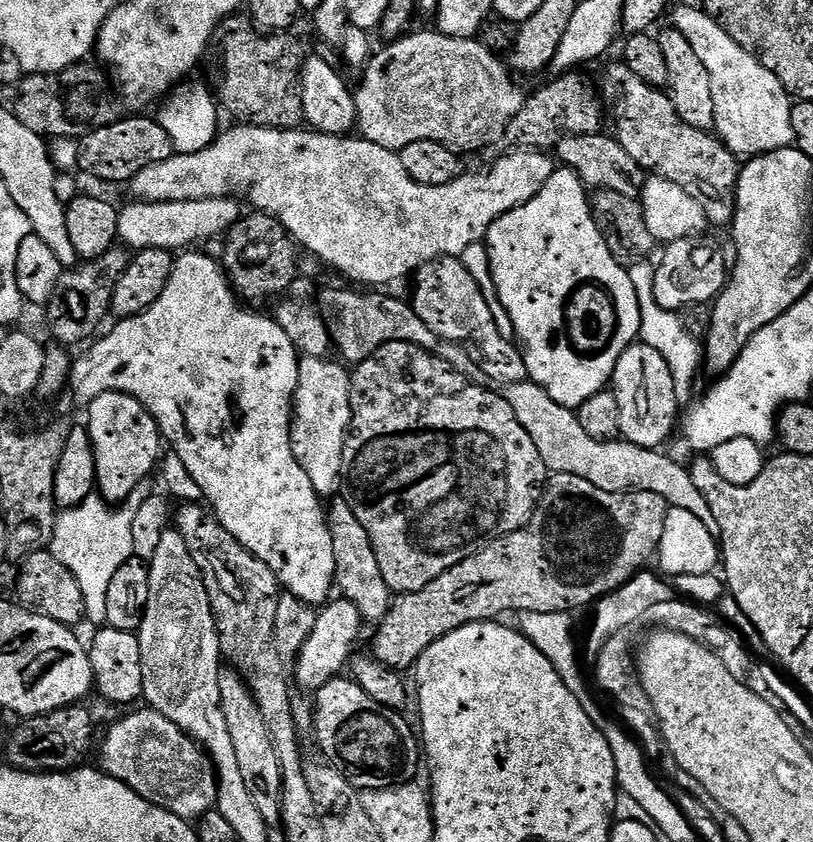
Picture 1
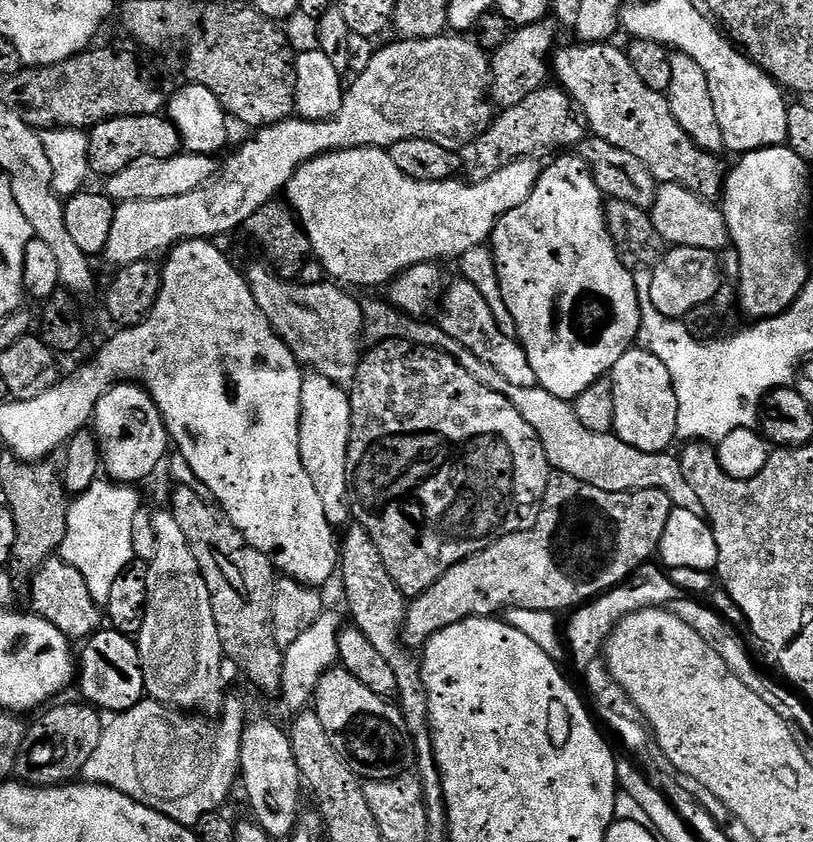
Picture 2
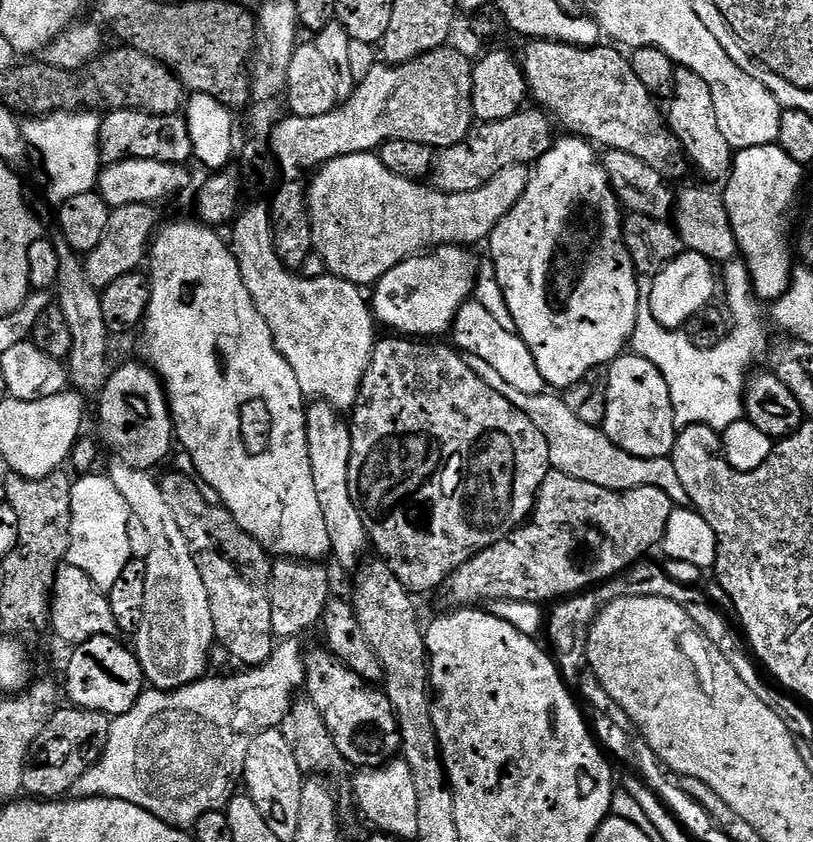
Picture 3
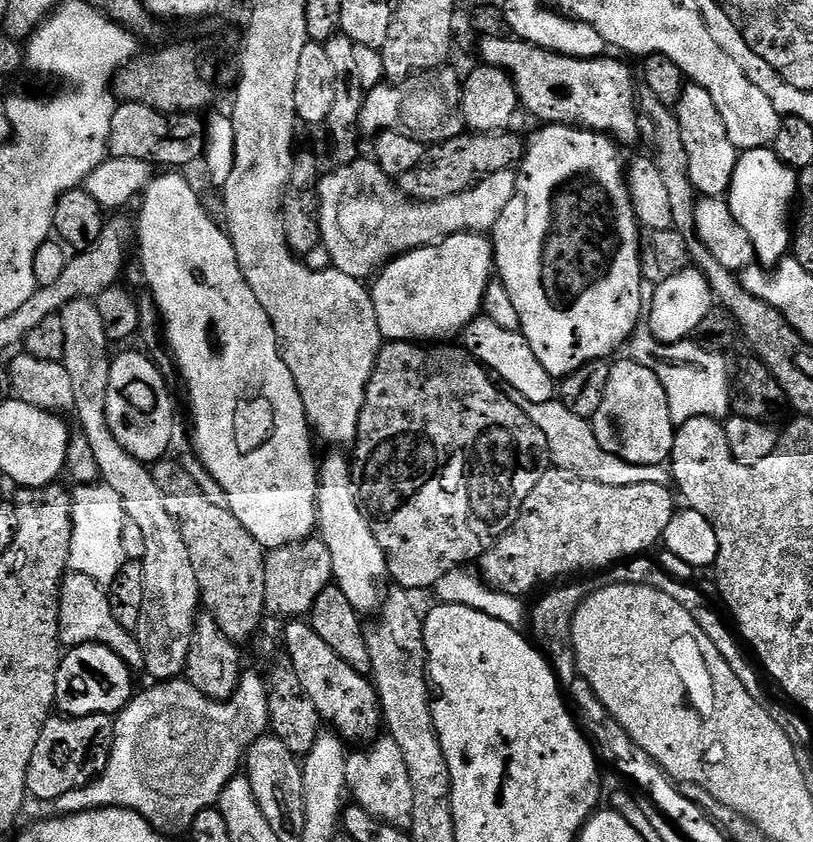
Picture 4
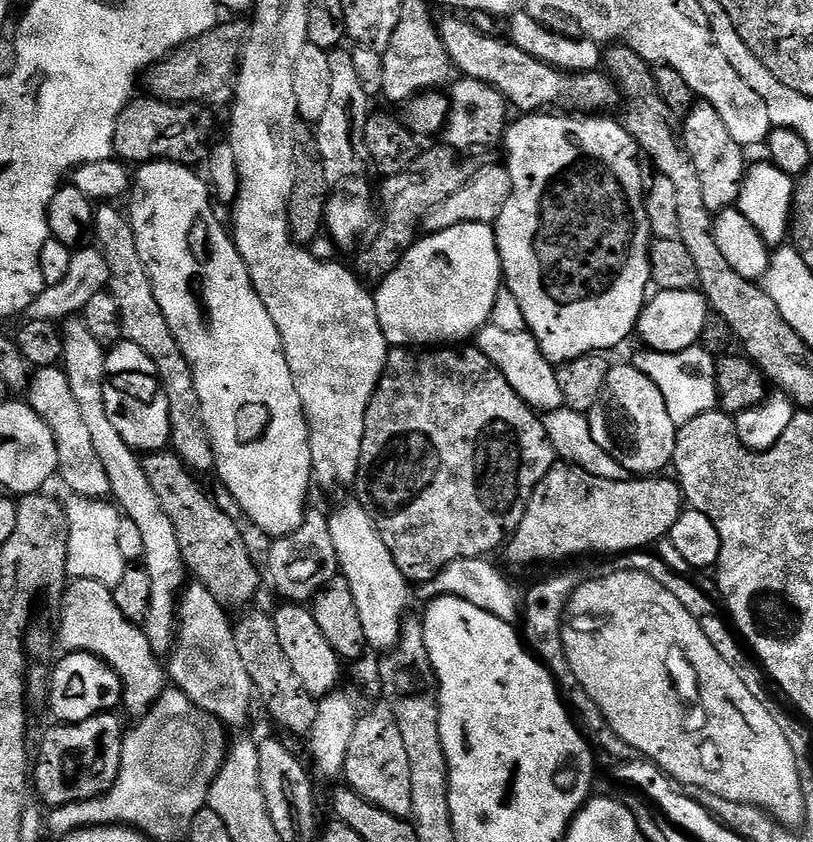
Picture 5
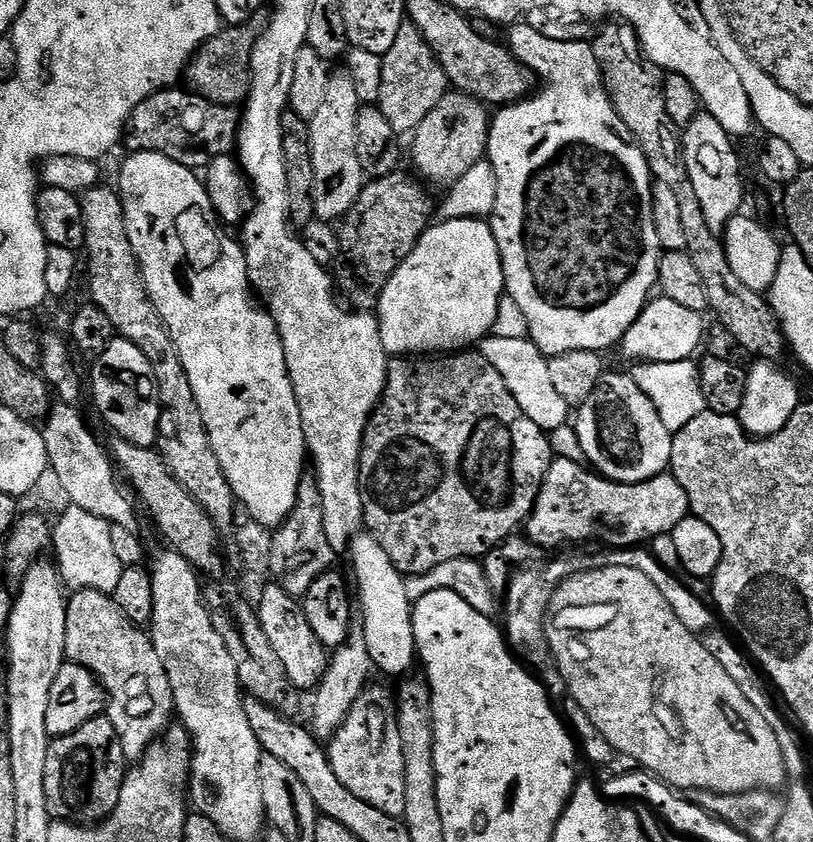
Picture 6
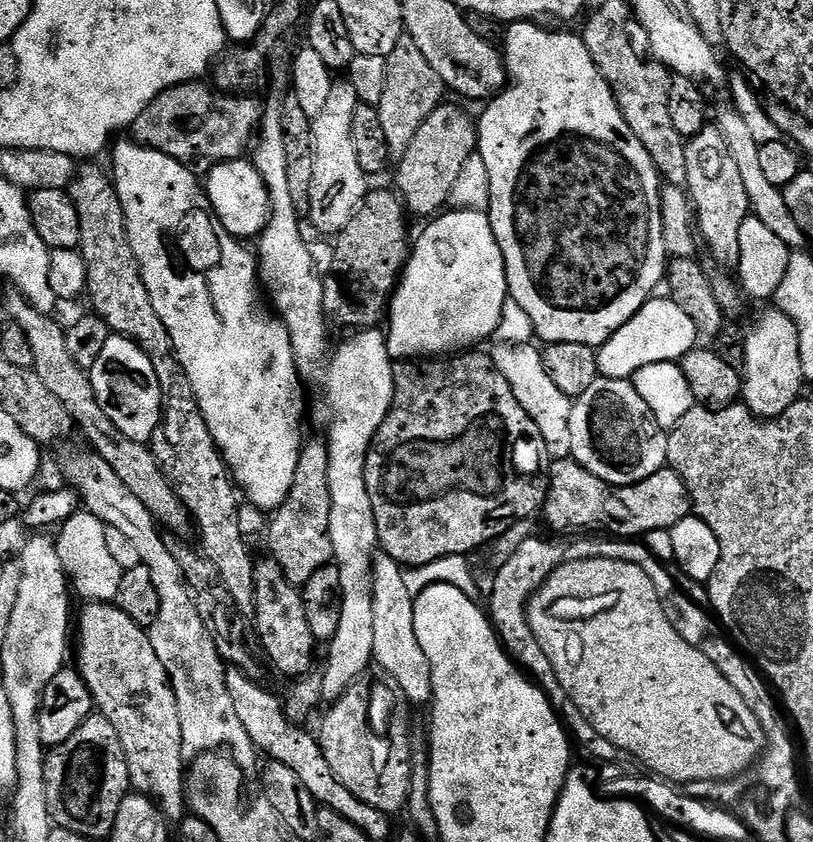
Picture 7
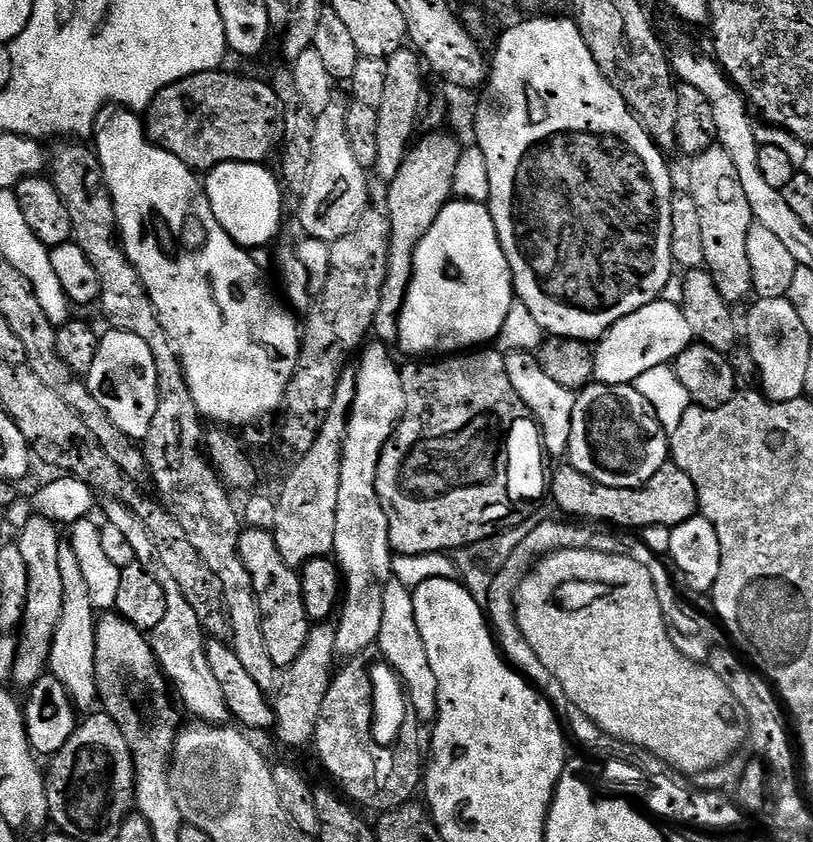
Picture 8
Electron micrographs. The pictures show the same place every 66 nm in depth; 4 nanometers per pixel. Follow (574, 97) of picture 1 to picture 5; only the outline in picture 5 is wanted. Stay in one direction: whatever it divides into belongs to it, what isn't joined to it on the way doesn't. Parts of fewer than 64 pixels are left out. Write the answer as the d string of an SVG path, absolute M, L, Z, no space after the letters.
M441 146L441 148L425 147L420 155L414 158L414 162L410 162L410 166L406 166L406 170L402 170L402 174L385 176L379 181L380 200L378 196L378 204L379 207L380 204L384 207L384 221L380 224L380 233L364 249L361 247L355 253L357 256L354 271L361 281L369 282L368 280L373 280L373 282L379 282L390 275L399 264L401 253L416 243L418 229L423 225L424 217L427 216L428 211L434 206L438 206L438 202L446 202L446 198L450 198L450 194L458 194L458 190L462 190L462 186L466 186L466 182L470 182L470 178L478 170L478 164L475 164L472 160L460 160L460 156L461 153L457 149L447 146Z

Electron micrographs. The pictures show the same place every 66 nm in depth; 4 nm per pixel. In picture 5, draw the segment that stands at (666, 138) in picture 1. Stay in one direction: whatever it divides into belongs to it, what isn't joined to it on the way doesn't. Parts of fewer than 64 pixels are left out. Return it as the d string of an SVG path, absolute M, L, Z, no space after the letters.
M448 14L445 20L439 21L440 37L446 46L446 50L452 59L453 69L461 77L469 80L477 80L478 82L486 82L490 86L494 86L513 109L517 108L520 114L536 114L541 110L548 110L553 104L556 110L575 110L580 114L604 114L621 103L620 90L616 87L616 81L611 76L600 70L590 72L569 72L562 68L555 68L552 64L542 62L538 58L534 58L530 54L526 54L519 46L509 42L504 38L495 36L487 36L482 34L471 23L459 20L459 15Z

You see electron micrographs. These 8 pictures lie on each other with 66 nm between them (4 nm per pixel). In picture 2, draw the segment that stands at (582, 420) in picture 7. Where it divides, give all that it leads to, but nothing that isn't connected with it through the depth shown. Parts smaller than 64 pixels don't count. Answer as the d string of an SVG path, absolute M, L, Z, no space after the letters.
M633 346L612 367L610 373L612 393L614 394L614 435L622 442L643 452L668 452L672 443L677 443L676 423L678 422L678 398L670 378L670 370L658 362L654 354L645 348Z

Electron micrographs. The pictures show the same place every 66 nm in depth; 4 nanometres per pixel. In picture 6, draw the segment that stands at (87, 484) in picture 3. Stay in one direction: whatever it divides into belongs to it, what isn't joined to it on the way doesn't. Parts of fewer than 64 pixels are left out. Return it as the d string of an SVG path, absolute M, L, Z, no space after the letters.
M70 507L59 513L52 530L52 548L55 563L58 565L60 579L68 590L98 590L112 593L118 586L118 578L122 578L124 564L118 562L114 554L114 546L110 539L112 525L108 521L88 514L81 508Z

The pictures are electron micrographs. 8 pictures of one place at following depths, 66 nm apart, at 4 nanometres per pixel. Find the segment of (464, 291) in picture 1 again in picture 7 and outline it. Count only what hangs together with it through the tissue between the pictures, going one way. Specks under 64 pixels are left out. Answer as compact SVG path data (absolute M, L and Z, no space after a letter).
M535 343L527 344L499 344L495 349L491 349L490 355L494 366L510 382L510 390L514 390L514 398L530 414L530 418L538 426L540 436L544 439L545 445L552 444L567 445L570 438L570 414L572 413L573 397L562 394L558 386L554 386L554 381L550 374L546 374L544 365L544 353Z

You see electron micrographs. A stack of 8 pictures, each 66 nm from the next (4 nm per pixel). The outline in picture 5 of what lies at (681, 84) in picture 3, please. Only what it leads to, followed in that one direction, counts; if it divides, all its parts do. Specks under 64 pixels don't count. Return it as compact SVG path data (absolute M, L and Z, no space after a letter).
M703 102L693 103L688 115L682 120L682 139L688 157L694 162L694 170L698 170L698 182L702 182L706 206L713 214L733 207L739 201L744 185L745 149L734 142L734 138L730 138L730 130L726 130L726 122L722 122L718 110Z

